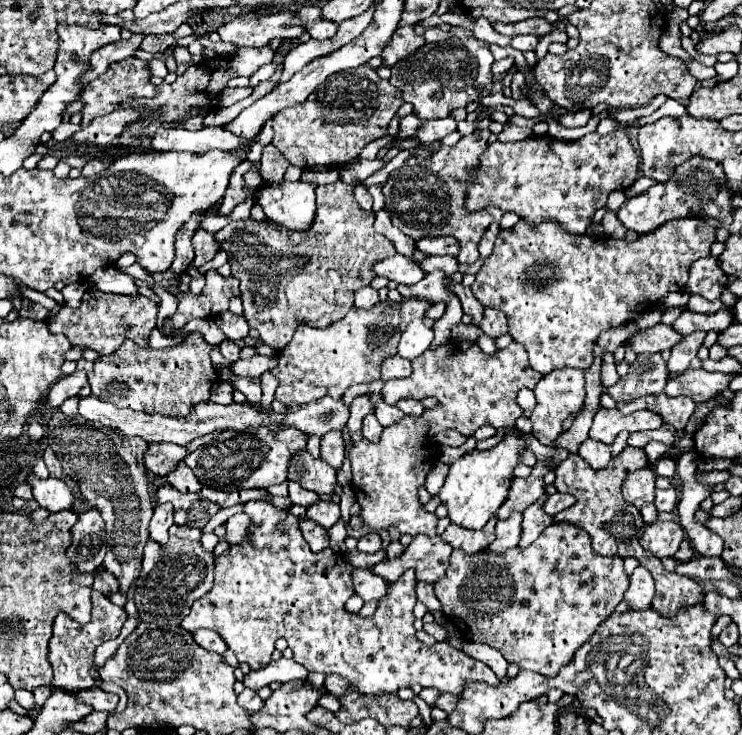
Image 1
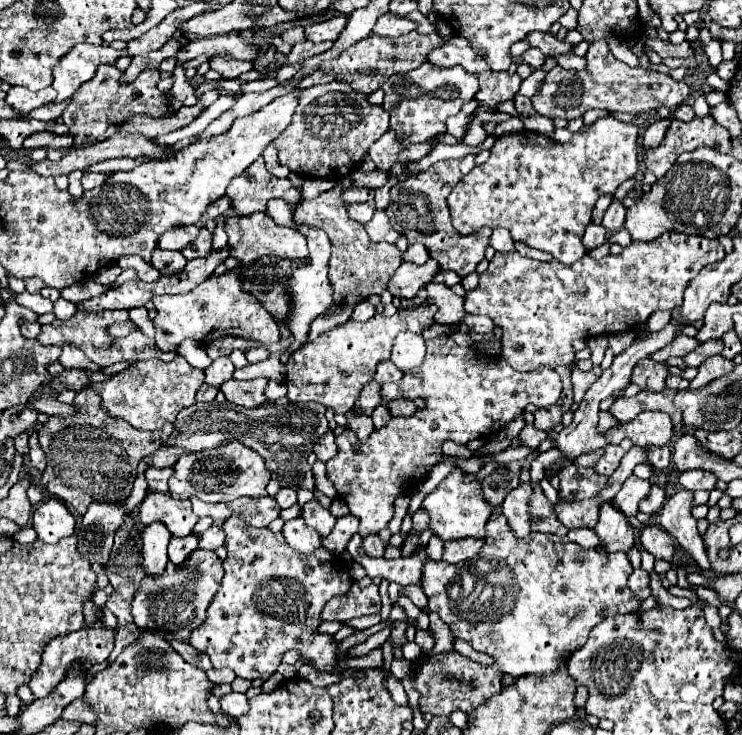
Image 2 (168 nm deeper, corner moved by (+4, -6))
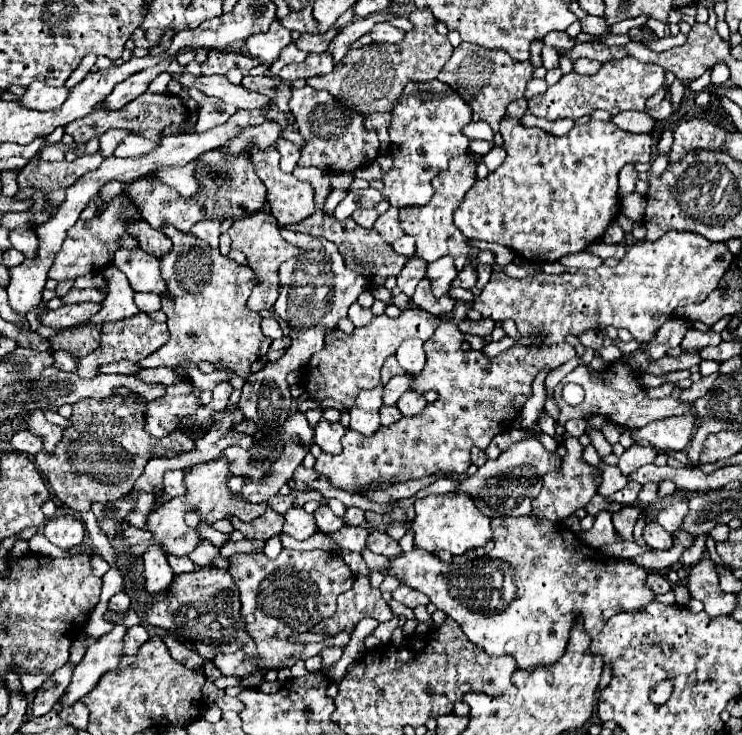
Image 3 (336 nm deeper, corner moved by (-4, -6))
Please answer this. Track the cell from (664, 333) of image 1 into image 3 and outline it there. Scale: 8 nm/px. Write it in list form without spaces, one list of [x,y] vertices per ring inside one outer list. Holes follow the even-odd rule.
[[[690,328],[690,332],[684,336],[682,348],[684,350],[702,350],[706,346],[718,346],[720,342],[722,342],[722,338],[716,332],[698,332],[696,328]]]

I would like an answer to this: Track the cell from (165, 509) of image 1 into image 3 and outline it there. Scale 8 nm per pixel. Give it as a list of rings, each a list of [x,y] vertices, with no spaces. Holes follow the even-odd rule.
[[[148,544],[144,552],[144,576],[146,576],[146,590],[150,594],[162,592],[170,586],[174,572],[168,564],[168,556],[160,544]]]

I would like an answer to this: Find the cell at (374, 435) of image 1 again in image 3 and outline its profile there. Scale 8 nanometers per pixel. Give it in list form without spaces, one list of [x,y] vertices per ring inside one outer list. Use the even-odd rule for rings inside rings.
[[[382,386],[360,392],[354,408],[350,408],[350,428],[358,430],[364,436],[372,436],[374,432],[378,432],[380,406],[382,406]]]

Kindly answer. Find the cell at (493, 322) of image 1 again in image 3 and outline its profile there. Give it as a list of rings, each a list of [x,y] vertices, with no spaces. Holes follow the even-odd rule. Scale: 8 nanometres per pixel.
[[[462,320],[458,324],[460,332],[470,332],[470,334],[476,334],[476,336],[488,336],[492,330],[494,330],[494,320]]]

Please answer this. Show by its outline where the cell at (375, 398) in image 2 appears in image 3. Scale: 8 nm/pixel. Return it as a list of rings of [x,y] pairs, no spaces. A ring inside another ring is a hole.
[[[394,376],[390,378],[388,384],[384,384],[384,396],[382,396],[382,404],[392,406],[398,402],[398,398],[408,390],[410,384],[410,376]]]

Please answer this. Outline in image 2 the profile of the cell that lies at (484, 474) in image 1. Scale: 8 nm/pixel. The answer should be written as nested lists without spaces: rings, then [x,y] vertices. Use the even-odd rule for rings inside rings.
[[[452,470],[438,488],[428,494],[422,502],[422,510],[430,516],[430,530],[432,534],[440,536],[444,542],[448,540],[462,540],[462,538],[484,538],[484,526],[492,514],[492,508],[482,498],[480,482],[462,482],[466,474],[460,470]]]

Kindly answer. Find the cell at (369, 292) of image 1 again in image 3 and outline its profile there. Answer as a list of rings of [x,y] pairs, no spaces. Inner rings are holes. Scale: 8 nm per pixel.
[[[358,302],[348,312],[348,318],[354,322],[354,326],[366,326],[366,324],[370,324],[372,316],[374,316],[372,310],[370,308],[362,308]]]

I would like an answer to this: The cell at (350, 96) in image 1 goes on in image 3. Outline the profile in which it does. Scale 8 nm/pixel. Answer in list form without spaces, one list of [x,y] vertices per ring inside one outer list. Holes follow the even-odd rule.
[[[310,86],[292,90],[290,110],[304,138],[298,166],[316,166],[328,174],[334,174],[334,172],[354,172],[362,164],[376,160],[380,146],[378,132],[366,130],[364,128],[366,116],[356,112],[354,108],[346,108],[330,92],[314,90]]]

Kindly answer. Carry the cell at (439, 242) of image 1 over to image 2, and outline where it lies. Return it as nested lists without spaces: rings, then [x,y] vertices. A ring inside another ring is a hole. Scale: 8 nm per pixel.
[[[410,244],[408,250],[402,254],[402,262],[414,262],[414,264],[424,264],[428,260],[428,252],[422,244]]]

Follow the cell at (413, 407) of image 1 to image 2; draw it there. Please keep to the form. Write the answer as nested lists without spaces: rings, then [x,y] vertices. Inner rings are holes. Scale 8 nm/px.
[[[392,400],[388,410],[392,416],[412,416],[416,412],[416,404],[412,400]]]

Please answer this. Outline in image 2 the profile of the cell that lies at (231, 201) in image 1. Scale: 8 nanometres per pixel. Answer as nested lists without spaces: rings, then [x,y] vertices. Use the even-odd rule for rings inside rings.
[[[258,158],[254,164],[250,164],[244,174],[234,178],[226,190],[226,194],[234,200],[232,208],[240,216],[248,216],[254,212],[266,212],[266,204],[272,198],[286,200],[290,208],[294,208],[300,200],[300,190],[290,184],[288,178],[276,178],[272,176],[264,160]]]

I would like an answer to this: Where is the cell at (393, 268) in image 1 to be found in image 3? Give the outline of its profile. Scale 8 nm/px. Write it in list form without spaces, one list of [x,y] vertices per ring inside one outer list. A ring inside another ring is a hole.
[[[444,256],[442,260],[436,260],[434,264],[428,264],[426,278],[430,280],[430,288],[434,296],[442,296],[450,290],[450,282],[456,278],[456,268],[450,256]]]

